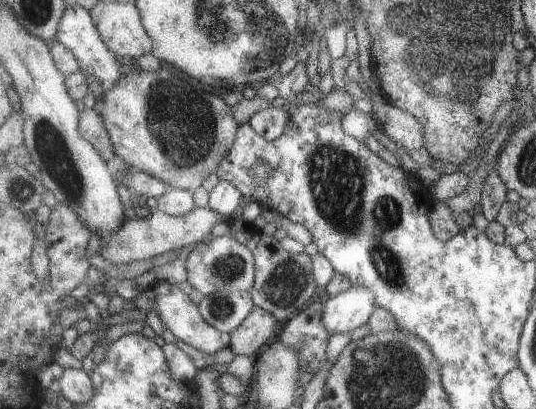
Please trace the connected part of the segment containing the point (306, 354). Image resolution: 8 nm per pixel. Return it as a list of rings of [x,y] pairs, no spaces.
[[[320,294],[307,308],[286,321],[279,342],[285,342],[289,348],[301,350],[301,368],[303,373],[316,375],[326,358],[325,350],[331,334],[325,328],[325,300]]]

